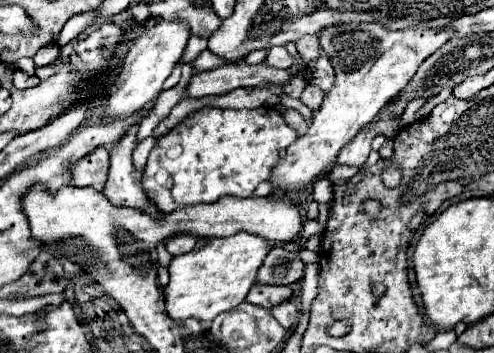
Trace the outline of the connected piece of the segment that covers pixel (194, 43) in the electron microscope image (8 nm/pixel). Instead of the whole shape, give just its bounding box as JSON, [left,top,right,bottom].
[182,35,206,63]

